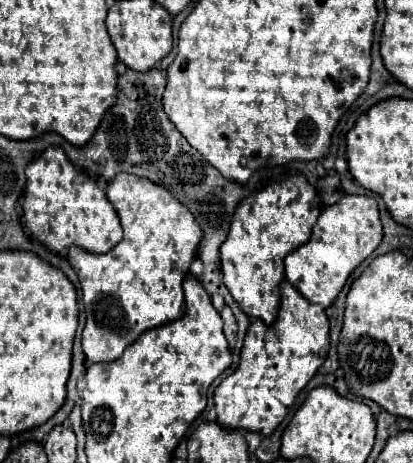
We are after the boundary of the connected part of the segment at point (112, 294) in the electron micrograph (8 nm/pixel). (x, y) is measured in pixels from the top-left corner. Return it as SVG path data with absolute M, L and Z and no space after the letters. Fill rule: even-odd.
M117 173L107 185L107 199L113 203L121 227L123 239L109 251L109 253L89 253L79 247L69 247L67 259L73 265L83 291L83 305L87 323L83 329L83 353L91 363L97 361L115 361L121 357L123 349L129 347L143 331L151 327L175 321L183 317L185 303L183 303L183 277L189 271L191 261L197 255L197 245L201 241L201 227L189 215L183 203L177 203L165 187L157 187L157 183L149 183L149 179L139 179L137 175Z

